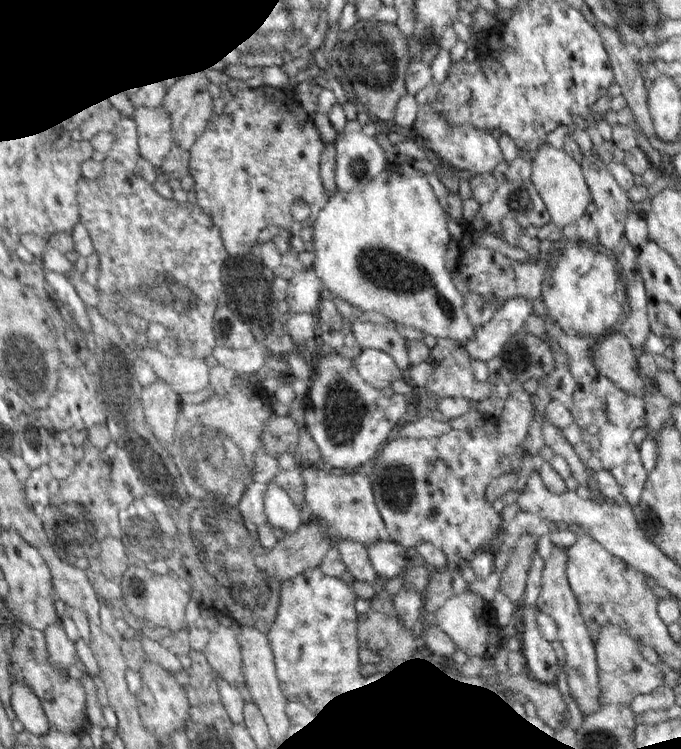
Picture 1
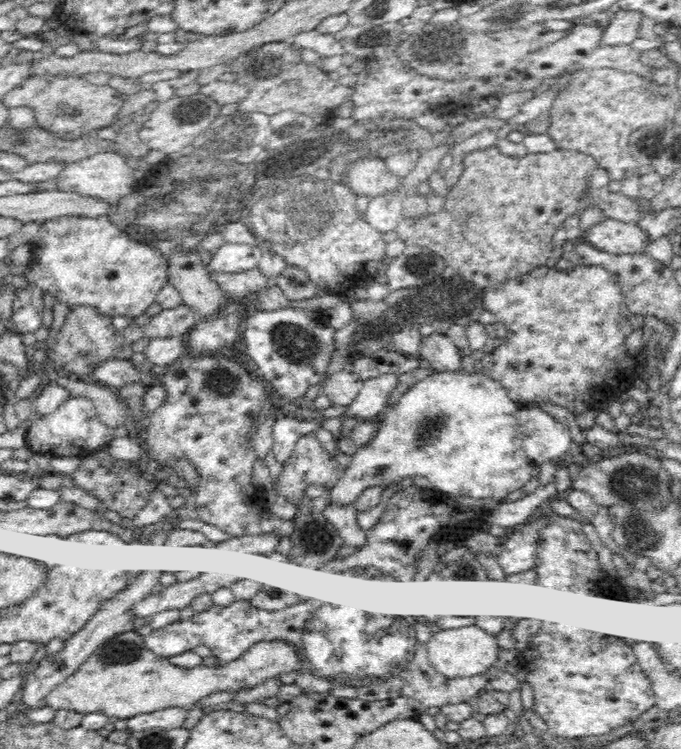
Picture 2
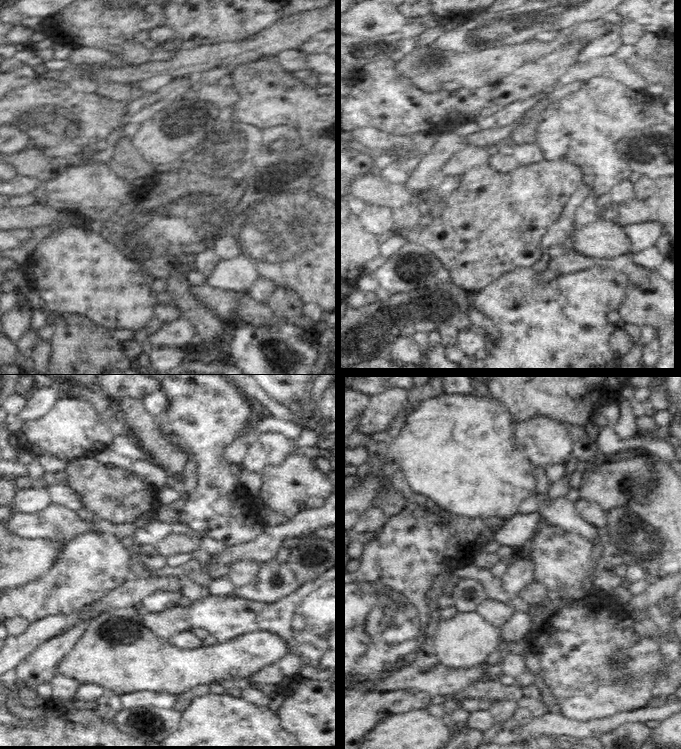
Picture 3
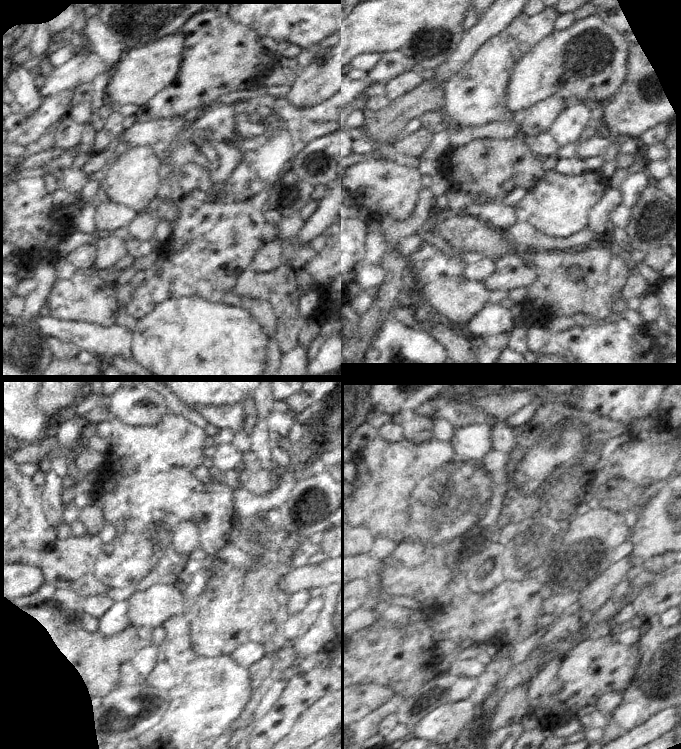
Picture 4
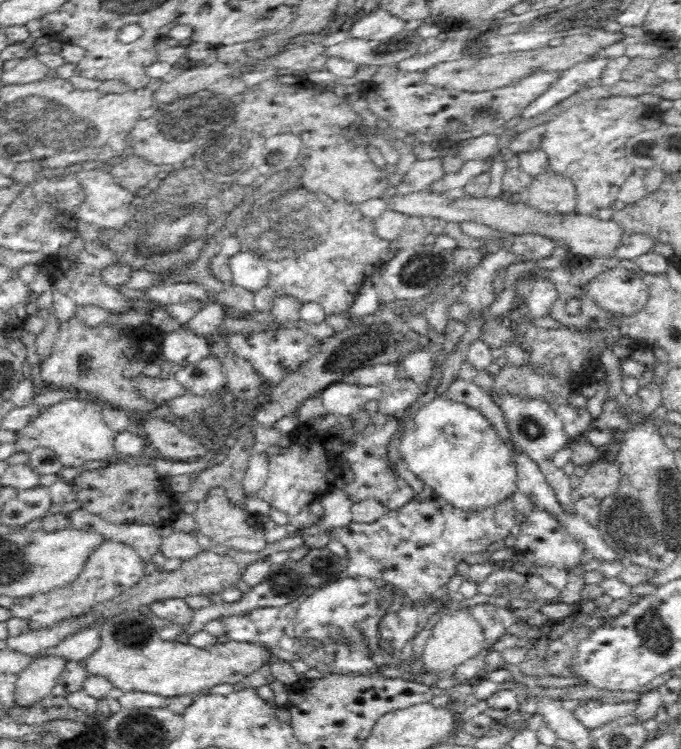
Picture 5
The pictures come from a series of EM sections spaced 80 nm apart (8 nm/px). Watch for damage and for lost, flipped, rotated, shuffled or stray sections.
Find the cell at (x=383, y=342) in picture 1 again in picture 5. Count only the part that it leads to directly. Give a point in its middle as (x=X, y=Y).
(x=395, y=399)

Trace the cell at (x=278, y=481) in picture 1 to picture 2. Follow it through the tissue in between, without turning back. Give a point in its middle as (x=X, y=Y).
(x=241, y=284)

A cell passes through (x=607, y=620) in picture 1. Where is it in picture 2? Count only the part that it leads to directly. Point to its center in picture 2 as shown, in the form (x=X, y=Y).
(x=76, y=586)

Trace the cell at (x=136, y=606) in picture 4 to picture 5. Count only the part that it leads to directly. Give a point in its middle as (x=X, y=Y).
(x=586, y=237)

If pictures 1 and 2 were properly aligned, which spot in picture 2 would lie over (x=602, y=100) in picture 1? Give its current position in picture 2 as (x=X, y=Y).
(x=534, y=716)

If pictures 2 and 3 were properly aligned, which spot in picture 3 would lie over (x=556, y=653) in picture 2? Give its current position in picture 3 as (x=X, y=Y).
(x=562, y=638)

